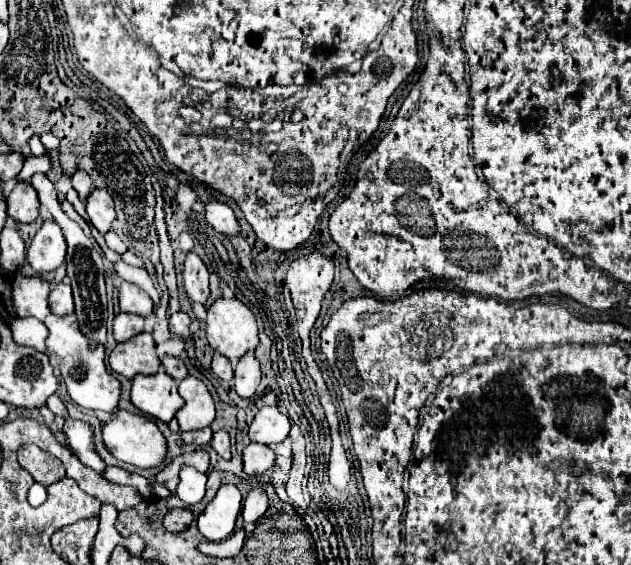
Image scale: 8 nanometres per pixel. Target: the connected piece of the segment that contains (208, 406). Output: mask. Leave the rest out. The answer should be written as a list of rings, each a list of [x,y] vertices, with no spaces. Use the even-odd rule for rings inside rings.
[[[187,376],[179,382],[179,394],[185,400],[185,406],[177,412],[181,430],[199,430],[211,426],[215,420],[215,402],[207,386],[201,380]]]

